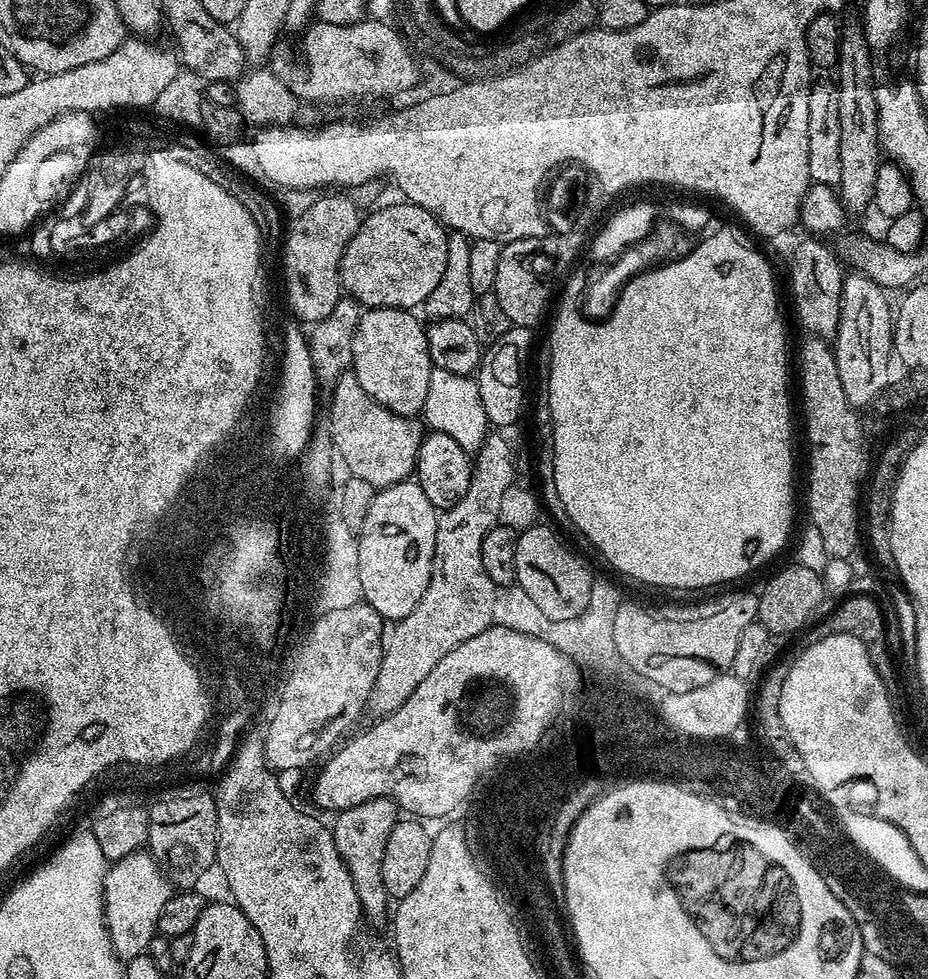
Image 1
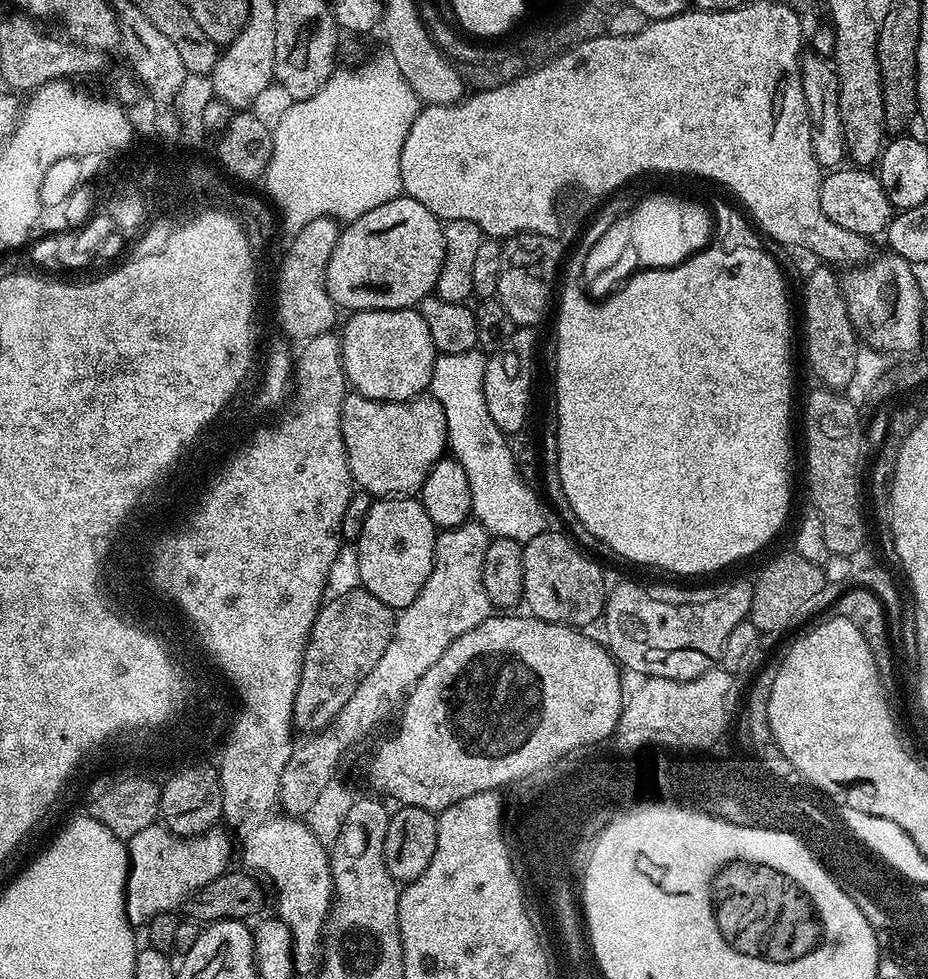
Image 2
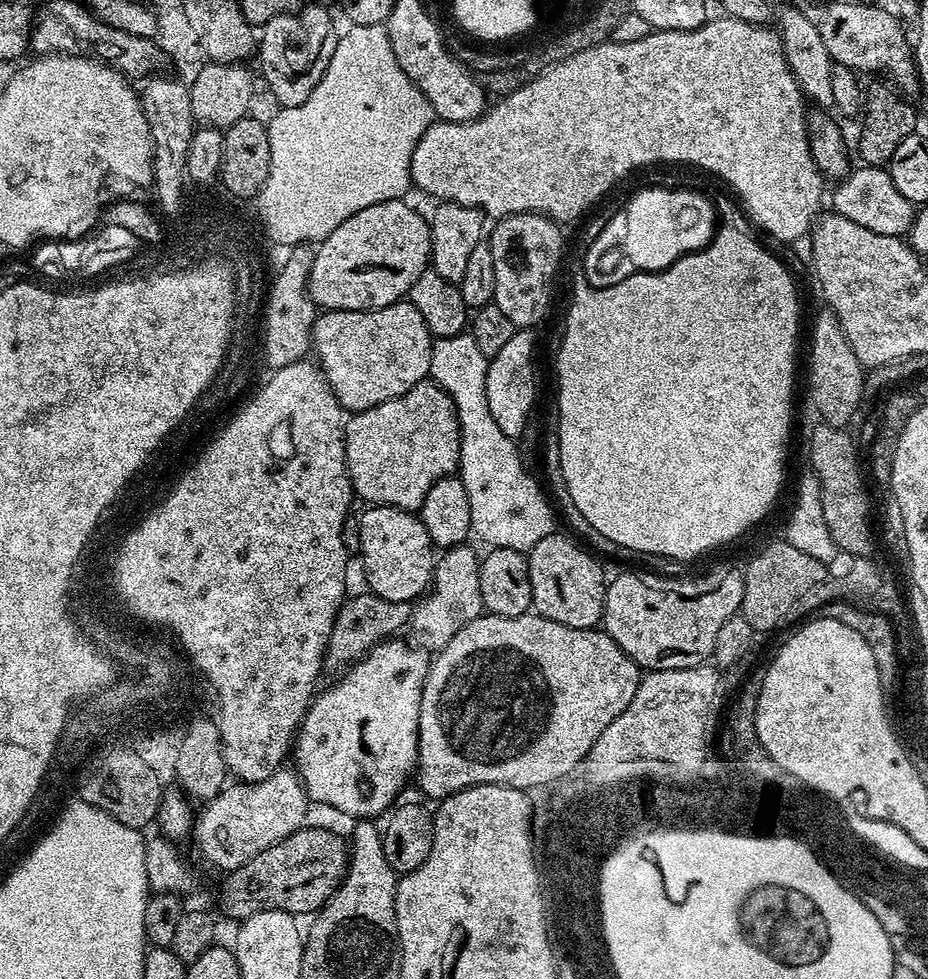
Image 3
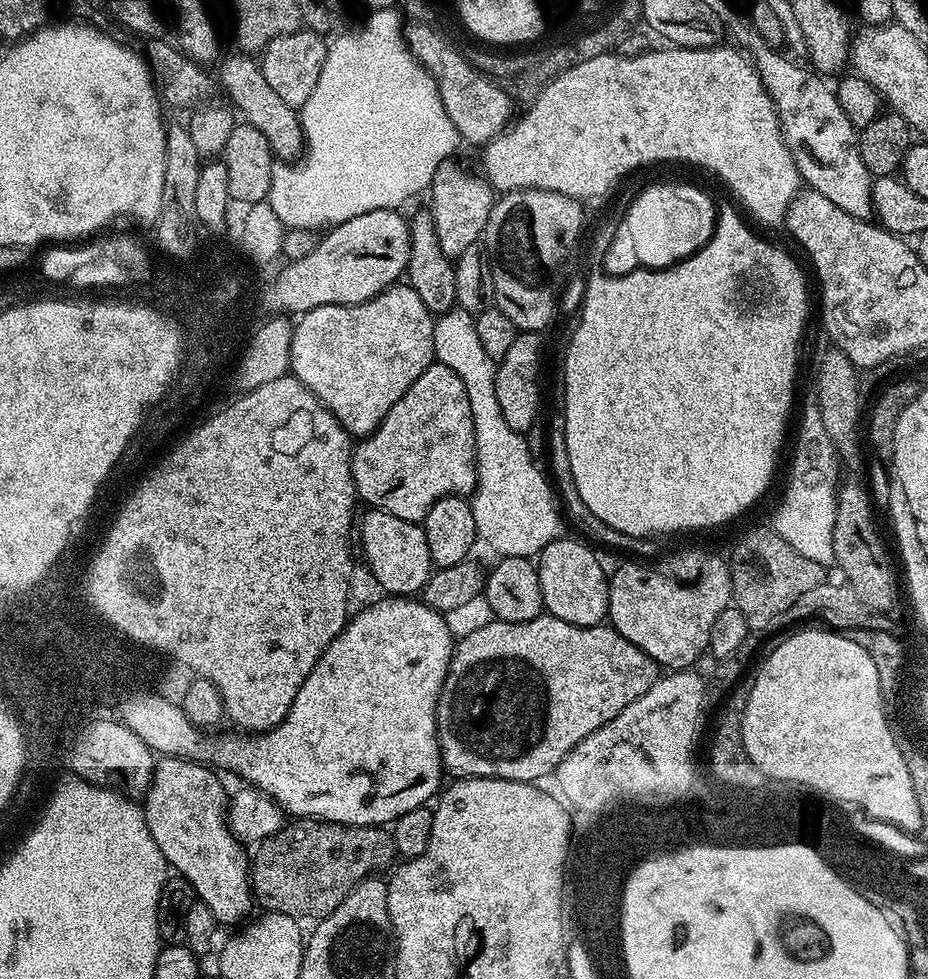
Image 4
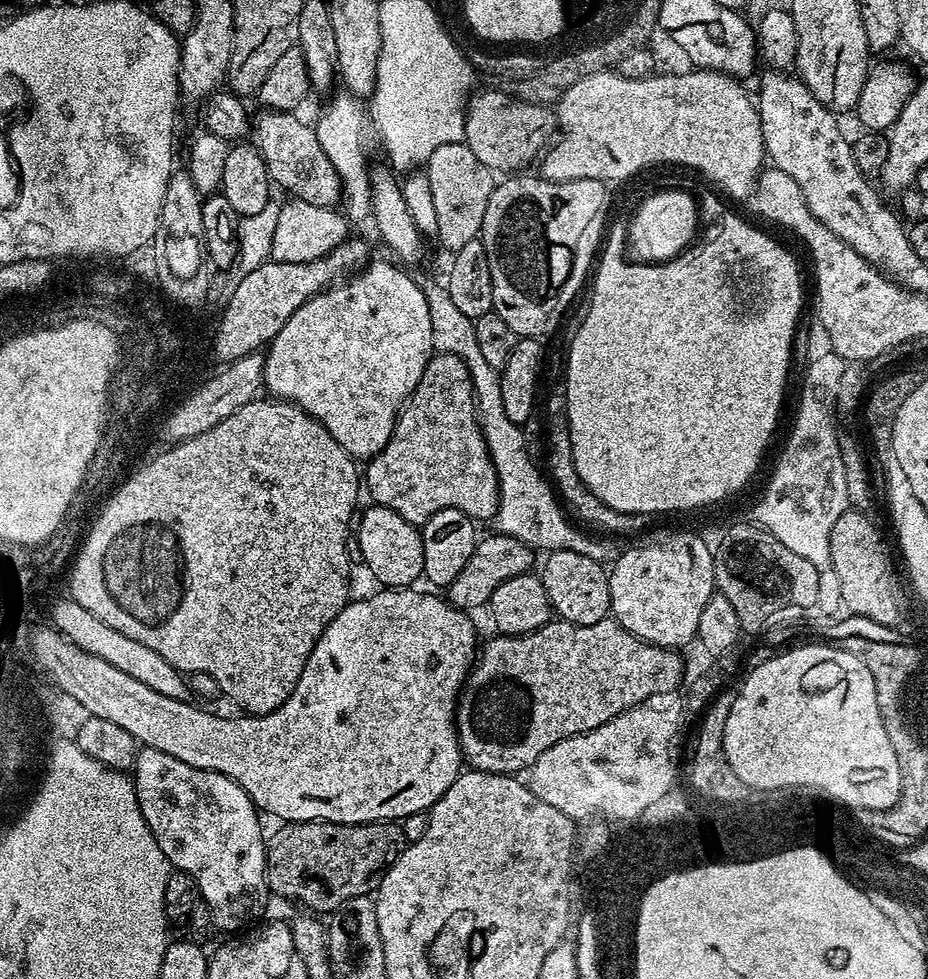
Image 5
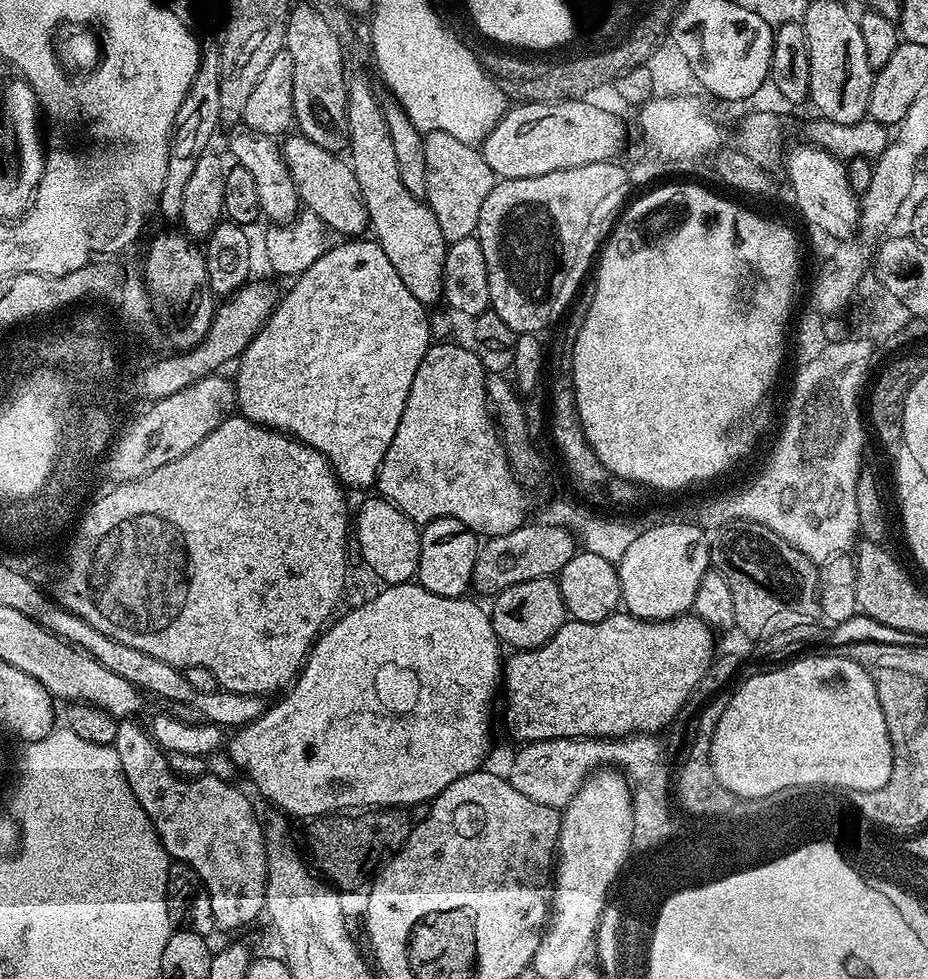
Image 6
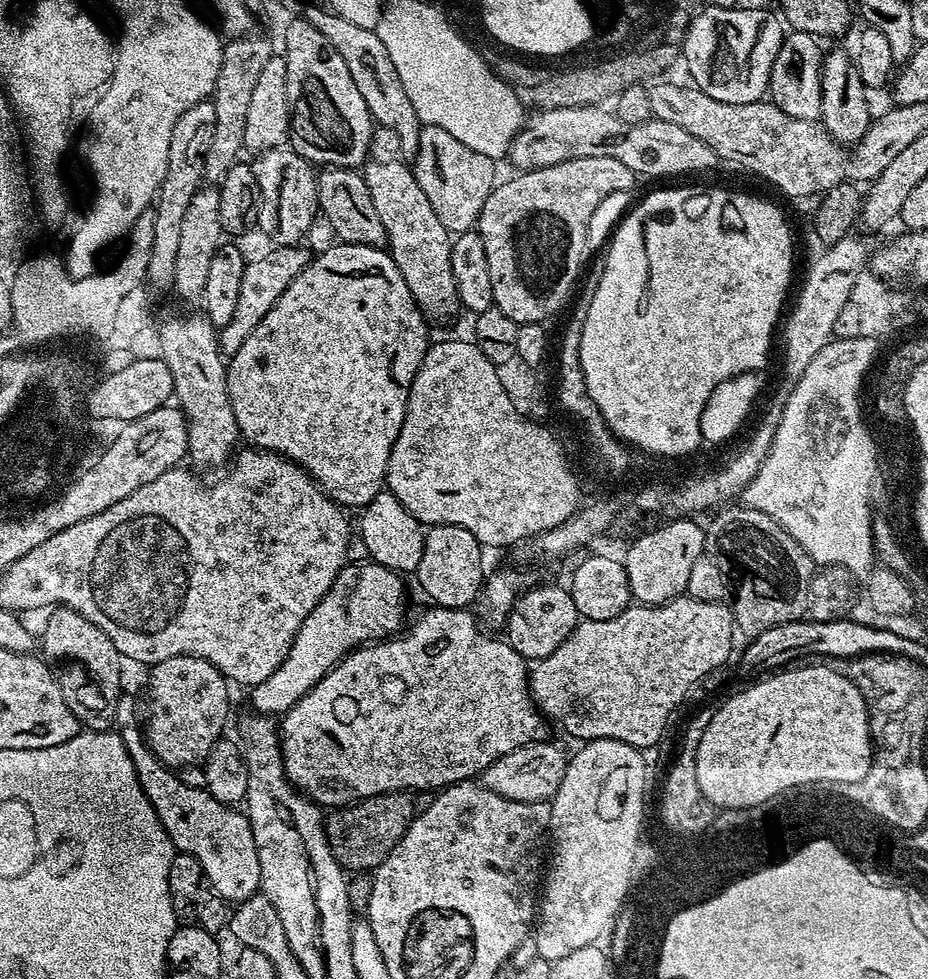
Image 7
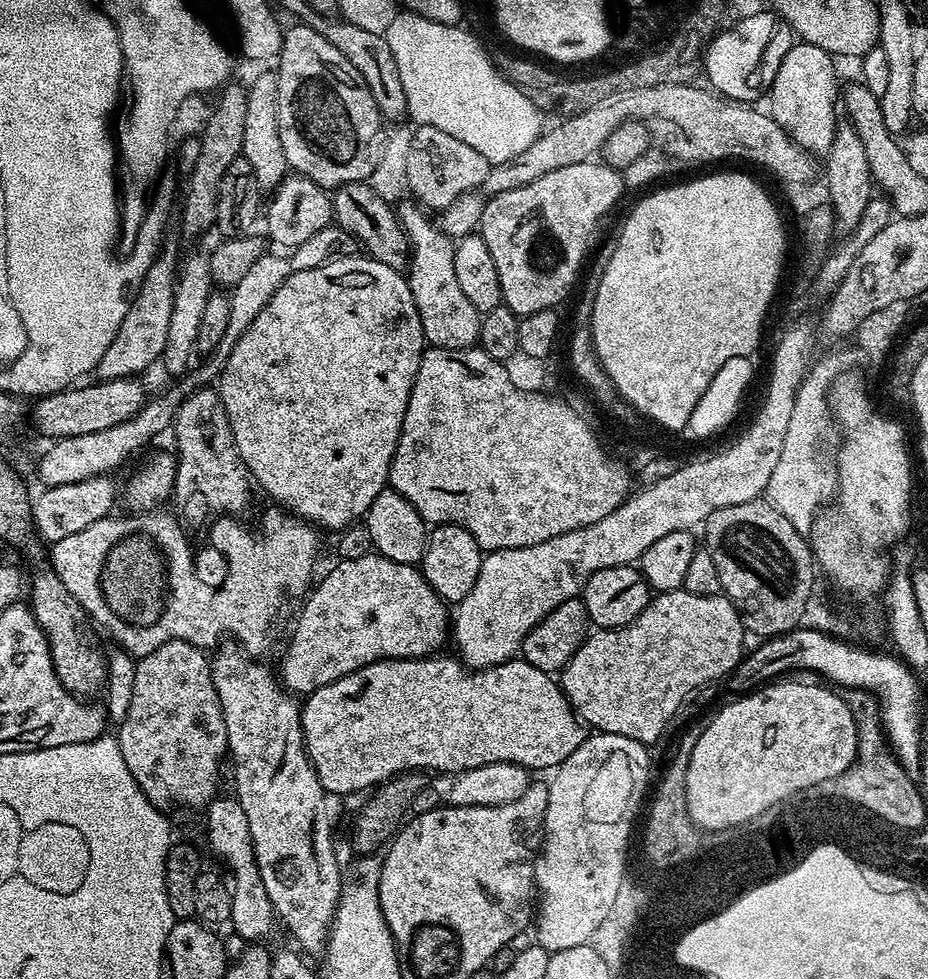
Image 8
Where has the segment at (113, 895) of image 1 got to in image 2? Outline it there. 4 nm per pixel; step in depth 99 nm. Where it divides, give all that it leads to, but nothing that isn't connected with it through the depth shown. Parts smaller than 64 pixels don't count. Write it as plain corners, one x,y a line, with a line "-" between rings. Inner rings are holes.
157,822
146,826
146,830
138,830
138,834
128,839
124,913
128,915
129,924
147,926
158,914
175,913
179,904
181,907
196,891
229,871
228,863
232,856
234,860
234,840
227,831
224,833
219,830
215,826
198,836
185,838
176,836
163,823

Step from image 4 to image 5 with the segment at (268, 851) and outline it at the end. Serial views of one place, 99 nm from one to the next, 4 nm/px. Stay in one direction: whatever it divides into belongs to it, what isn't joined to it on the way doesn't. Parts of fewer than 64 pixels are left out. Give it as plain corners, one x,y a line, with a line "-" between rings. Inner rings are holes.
300,820
278,827
266,840
269,891
296,900
316,914
330,914
350,898
367,895
374,884
371,877
392,864
406,844
403,827
395,821
340,824

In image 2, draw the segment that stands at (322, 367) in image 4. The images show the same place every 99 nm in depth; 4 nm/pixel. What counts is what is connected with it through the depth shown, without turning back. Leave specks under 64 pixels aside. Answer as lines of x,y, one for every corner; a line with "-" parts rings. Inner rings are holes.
416,308
398,310
370,310
353,312
347,317
342,331
342,355
344,375
347,383
352,384
357,393
371,400
413,400
415,396
427,393
431,382
431,371
438,355
430,330

